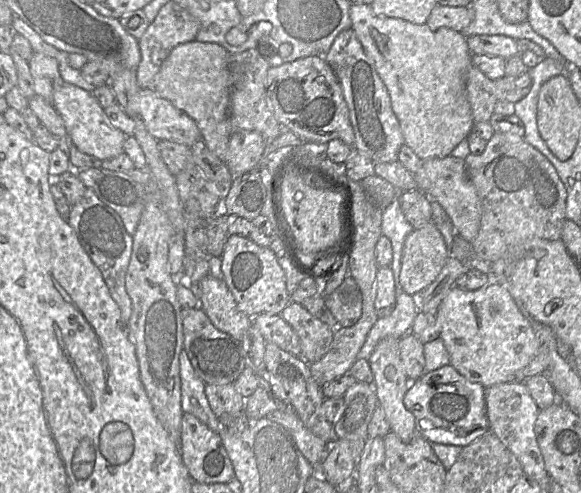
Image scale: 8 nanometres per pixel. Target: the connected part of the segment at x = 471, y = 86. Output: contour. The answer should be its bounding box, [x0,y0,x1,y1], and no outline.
[466,64,532,123]

